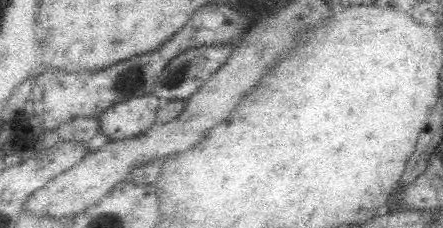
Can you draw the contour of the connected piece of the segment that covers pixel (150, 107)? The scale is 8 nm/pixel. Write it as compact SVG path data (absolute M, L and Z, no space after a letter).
M153 94L133 96L116 102L101 113L100 124L111 140L133 137L156 121L161 100Z

